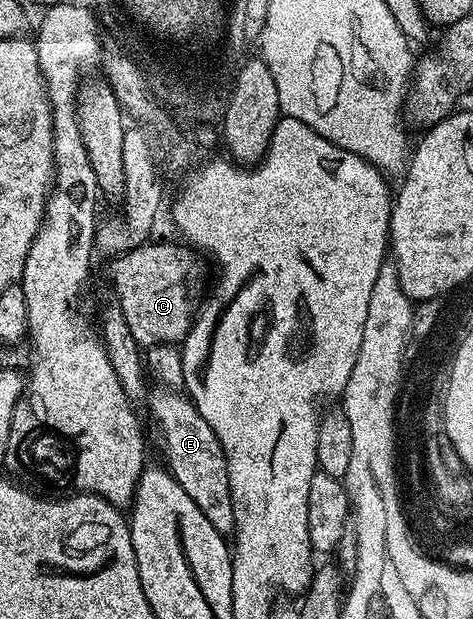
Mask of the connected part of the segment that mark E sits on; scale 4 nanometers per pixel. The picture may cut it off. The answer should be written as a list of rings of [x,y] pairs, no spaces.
[[[151,388],[149,403],[150,413],[158,424],[159,435],[162,436],[162,445],[166,448],[165,464],[170,474],[176,479],[176,483],[180,483],[180,487],[184,487],[184,491],[188,491],[192,503],[196,503],[196,507],[204,511],[204,519],[208,519],[208,523],[212,523],[218,533],[233,534],[234,508],[228,479],[228,463],[220,447],[220,439],[216,439],[216,431],[208,427],[204,415],[200,415],[189,396],[173,388]]]

